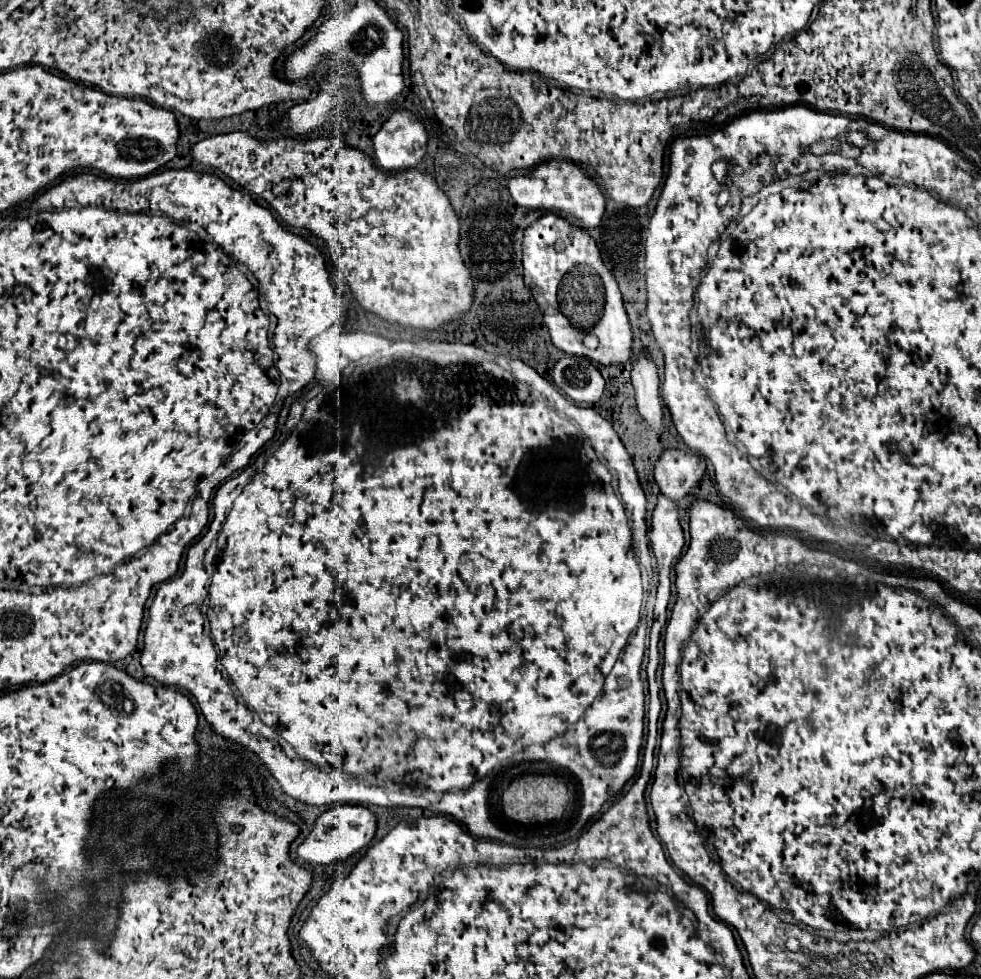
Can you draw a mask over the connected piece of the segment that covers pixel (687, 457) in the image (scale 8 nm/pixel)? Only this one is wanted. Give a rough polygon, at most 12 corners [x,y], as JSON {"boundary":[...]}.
{"boundary":[[665,450],[655,466],[663,496],[679,502],[705,474],[697,454]]}

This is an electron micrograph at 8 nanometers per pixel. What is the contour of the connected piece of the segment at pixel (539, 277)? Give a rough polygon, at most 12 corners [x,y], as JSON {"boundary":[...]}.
{"boundary":[[555,214],[525,230],[525,286],[557,300],[559,350],[633,362],[621,292],[589,234]]}

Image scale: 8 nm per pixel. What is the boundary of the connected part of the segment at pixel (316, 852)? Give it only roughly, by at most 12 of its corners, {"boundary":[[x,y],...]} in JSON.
{"boundary":[[359,804],[317,818],[297,848],[305,866],[347,860],[373,840],[377,820]]}

